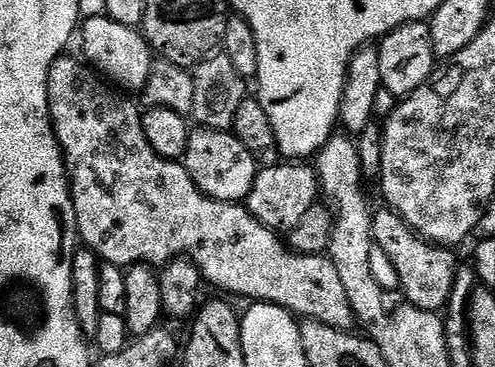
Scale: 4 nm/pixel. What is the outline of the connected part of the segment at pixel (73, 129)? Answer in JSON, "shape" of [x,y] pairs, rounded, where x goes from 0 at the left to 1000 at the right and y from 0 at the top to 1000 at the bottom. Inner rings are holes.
{"shape":[[[119,155],[101,180],[97,210],[97,286],[101,289],[101,324],[109,332],[109,360],[117,373],[117,390],[125,398],[125,425],[133,431],[133,460],[141,469],[141,531],[149,542],[149,578],[158,605],[156,649],[184,684],[188,684],[208,719],[222,728],[253,733],[273,728],[277,717],[301,717],[305,722],[333,722],[352,706],[382,700],[408,738],[410,763],[465,804],[491,804],[497,820],[523,826],[554,826],[560,837],[574,839],[596,864],[612,872],[640,869],[646,880],[661,880],[673,891],[707,896],[717,888],[719,861],[711,831],[703,820],[703,798],[695,793],[695,766],[687,766],[687,744],[679,744],[679,722],[657,692],[606,695],[566,654],[564,632],[535,619],[489,553],[446,553],[434,542],[418,542],[408,520],[388,493],[388,482],[376,466],[366,441],[347,433],[325,433],[299,395],[299,373],[291,373],[291,341],[287,338],[289,305],[253,256],[240,253],[212,213],[202,210],[192,185],[176,177],[164,158],[133,161]]]}

